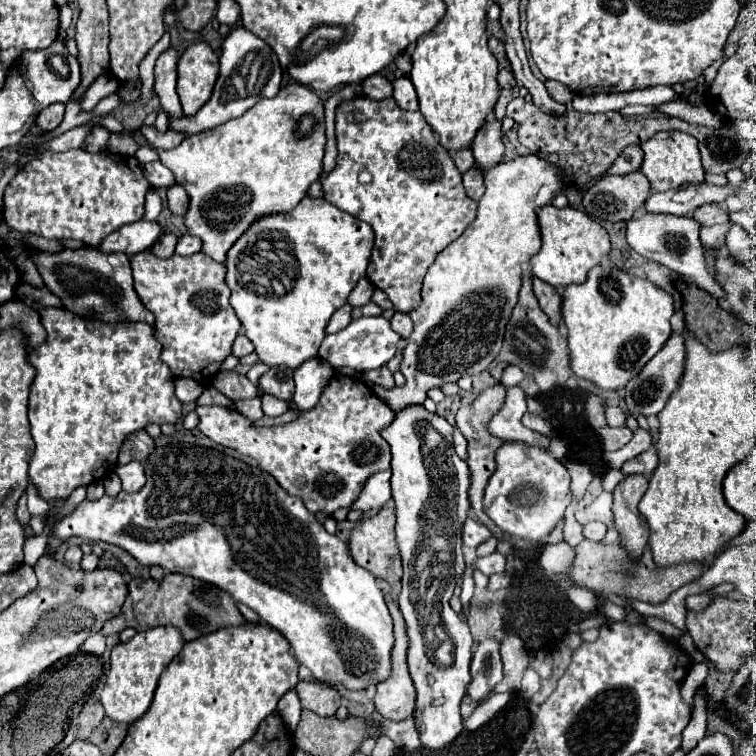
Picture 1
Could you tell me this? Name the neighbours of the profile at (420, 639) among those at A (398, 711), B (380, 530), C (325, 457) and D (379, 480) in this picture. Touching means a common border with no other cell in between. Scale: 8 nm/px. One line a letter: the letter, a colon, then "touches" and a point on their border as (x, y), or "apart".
A: touches (406, 655)
B: touches (396, 541)
C: touches (387, 441)
D: touches (390, 485)

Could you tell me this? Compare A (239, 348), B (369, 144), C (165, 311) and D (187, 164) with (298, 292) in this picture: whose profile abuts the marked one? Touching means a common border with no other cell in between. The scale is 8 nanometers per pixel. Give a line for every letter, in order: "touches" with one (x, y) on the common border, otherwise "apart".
A: touches (249, 341)
B: touches (359, 219)
C: touches (229, 298)
D: touches (255, 220)

